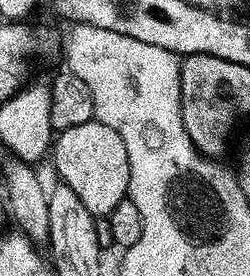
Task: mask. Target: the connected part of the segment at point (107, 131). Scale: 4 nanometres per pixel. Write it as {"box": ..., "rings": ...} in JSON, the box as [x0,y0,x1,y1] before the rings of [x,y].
{"box":[51,119,129,219],"rings":[[[96,119],[87,123],[79,123],[79,127],[67,127],[56,134],[51,145],[51,158],[57,168],[60,184],[66,185],[79,197],[79,203],[94,218],[101,219],[112,211],[118,203],[126,200],[128,194],[129,167],[127,147],[123,147],[123,139],[111,127]]]}

